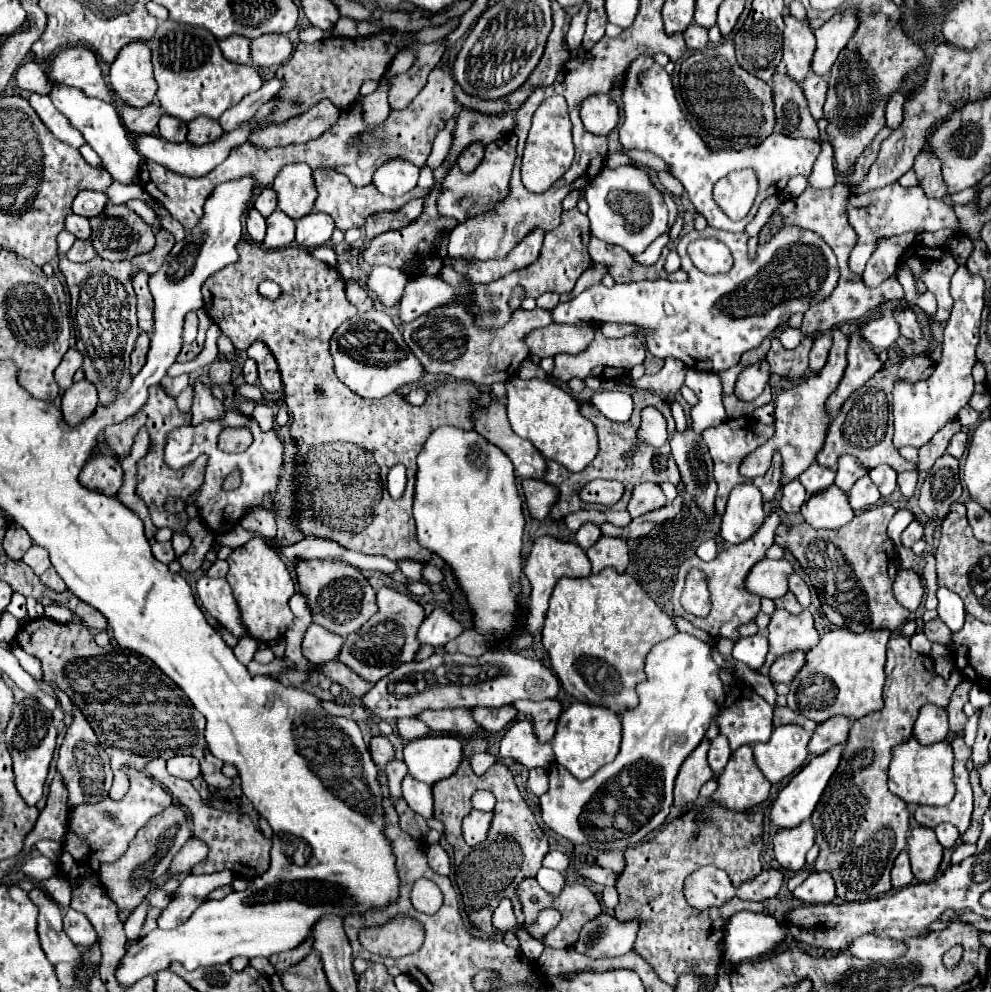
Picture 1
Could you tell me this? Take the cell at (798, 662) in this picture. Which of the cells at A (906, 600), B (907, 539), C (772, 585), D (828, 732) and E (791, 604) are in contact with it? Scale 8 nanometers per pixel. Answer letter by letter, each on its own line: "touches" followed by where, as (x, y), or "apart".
A: apart
B: apart
C: apart
D: apart
E: apart

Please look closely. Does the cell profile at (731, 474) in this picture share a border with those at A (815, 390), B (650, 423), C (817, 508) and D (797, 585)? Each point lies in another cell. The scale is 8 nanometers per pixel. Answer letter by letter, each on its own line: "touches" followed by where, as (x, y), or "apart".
A: touches (774, 431)
B: apart
C: apart
D: apart

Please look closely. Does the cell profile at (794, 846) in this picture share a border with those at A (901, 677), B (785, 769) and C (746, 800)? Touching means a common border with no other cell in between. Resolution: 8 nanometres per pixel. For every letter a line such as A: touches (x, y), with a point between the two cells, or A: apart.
A: touches (813, 829)
B: apart
C: apart

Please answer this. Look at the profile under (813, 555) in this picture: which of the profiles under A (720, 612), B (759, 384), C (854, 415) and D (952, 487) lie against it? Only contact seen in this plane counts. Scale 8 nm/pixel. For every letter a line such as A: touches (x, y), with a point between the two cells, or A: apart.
A: touches (775, 532)
B: apart
C: apart
D: apart

